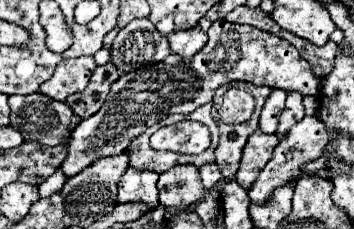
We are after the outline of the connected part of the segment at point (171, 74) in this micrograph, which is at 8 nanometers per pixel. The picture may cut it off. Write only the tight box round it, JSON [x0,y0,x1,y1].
[60,20,320,178]

